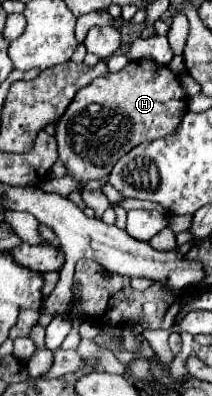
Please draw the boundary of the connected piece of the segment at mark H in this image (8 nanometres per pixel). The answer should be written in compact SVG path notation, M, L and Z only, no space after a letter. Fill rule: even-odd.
M150 59L132 61L124 69L102 75L76 93L64 117L56 121L58 157L68 169L68 175L84 187L92 179L108 177L112 165L136 145L172 133L186 107L188 97L180 87L180 75L172 75L166 65ZM88 105L100 105L102 109L86 109Z

